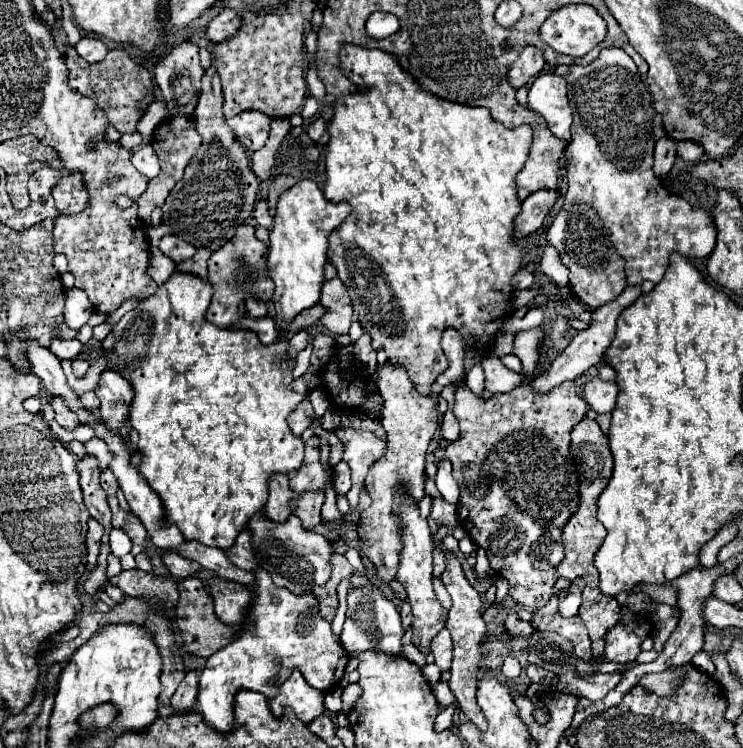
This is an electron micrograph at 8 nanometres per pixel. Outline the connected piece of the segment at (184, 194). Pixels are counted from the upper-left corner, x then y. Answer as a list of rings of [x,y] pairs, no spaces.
[[[208,68],[202,78],[202,92],[194,110],[196,128],[202,136],[202,148],[192,164],[186,168],[184,178],[172,188],[166,204],[162,206],[164,220],[158,228],[148,226],[150,248],[156,248],[164,234],[172,234],[192,244],[194,248],[218,250],[226,240],[234,238],[238,226],[242,226],[254,212],[258,200],[260,182],[250,168],[246,148],[234,138],[234,132],[226,126],[222,114],[222,88],[214,68]]]

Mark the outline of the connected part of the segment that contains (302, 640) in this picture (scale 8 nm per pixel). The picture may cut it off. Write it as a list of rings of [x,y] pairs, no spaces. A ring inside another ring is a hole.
[[[262,568],[256,570],[256,592],[254,604],[248,610],[248,622],[240,630],[238,638],[228,646],[212,654],[206,662],[206,668],[200,674],[198,684],[198,708],[208,726],[218,732],[234,730],[234,696],[236,692],[252,690],[264,694],[268,700],[276,696],[276,688],[294,672],[300,670],[306,682],[322,692],[330,692],[344,676],[348,664],[348,654],[342,650],[340,636],[330,628],[330,622],[314,616],[314,626],[306,636],[296,632],[300,614],[306,608],[314,608],[316,598],[312,594],[296,596],[284,588],[274,586],[270,574]]]

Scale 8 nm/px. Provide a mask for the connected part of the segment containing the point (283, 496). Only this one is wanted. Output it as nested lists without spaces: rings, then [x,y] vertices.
[[[274,474],[270,478],[270,498],[264,508],[266,518],[274,522],[286,522],[290,514],[298,516],[302,520],[304,530],[312,530],[322,522],[320,508],[324,504],[324,492],[306,492],[306,494],[294,494],[288,486],[288,476]]]

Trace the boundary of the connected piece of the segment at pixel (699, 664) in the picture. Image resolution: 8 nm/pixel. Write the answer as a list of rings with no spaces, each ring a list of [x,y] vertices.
[[[698,652],[696,656],[694,656],[694,660],[692,660],[692,664],[698,668],[698,670],[704,670],[706,674],[714,674],[714,662],[710,660],[710,656],[708,656],[708,652]]]

